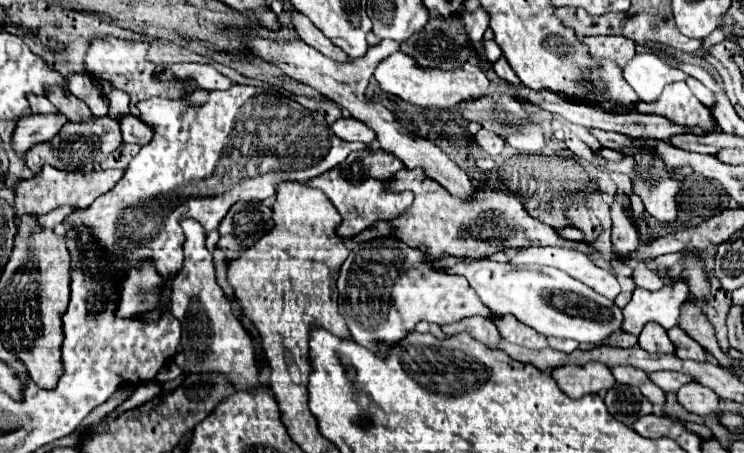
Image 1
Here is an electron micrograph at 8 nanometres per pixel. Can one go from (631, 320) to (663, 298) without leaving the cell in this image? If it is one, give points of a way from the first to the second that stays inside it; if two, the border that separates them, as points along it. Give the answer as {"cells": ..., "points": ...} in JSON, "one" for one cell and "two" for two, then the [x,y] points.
{"cells":"one","points":[[642,307]]}

